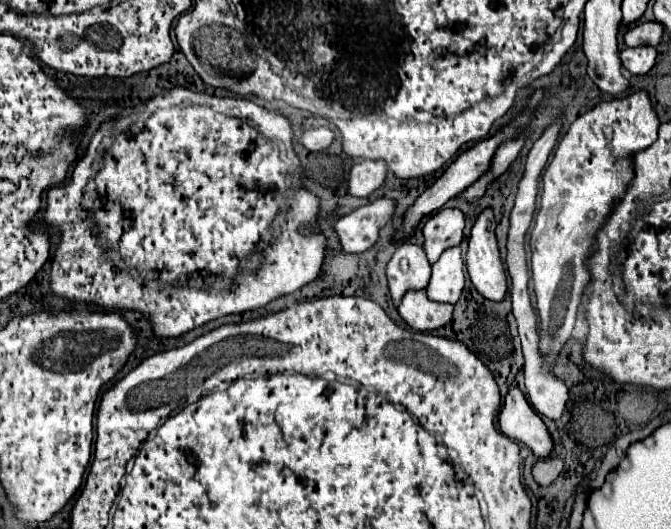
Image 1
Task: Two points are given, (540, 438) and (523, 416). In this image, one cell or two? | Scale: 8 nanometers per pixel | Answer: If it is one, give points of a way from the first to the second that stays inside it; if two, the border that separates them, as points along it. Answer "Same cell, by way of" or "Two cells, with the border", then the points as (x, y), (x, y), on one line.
Same cell, by way of (530, 430)

